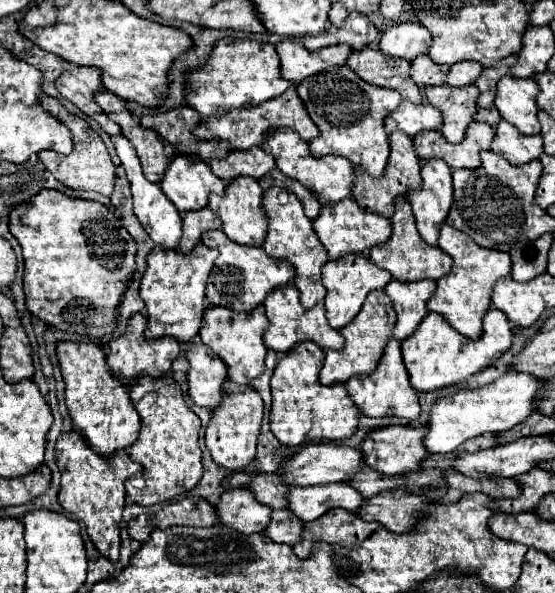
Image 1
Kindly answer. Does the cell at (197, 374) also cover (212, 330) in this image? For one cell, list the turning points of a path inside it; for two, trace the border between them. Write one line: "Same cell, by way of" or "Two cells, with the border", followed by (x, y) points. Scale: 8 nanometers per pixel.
Two cells, with the border (198, 339), (204, 345), (210, 347), (224, 361), (227, 367), (228, 380)

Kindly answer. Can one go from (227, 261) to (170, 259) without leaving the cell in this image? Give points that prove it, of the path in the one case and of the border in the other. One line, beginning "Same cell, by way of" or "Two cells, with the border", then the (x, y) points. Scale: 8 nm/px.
Two cells, with the border (201, 242), (212, 249), (218, 250), (219, 253), (206, 283), (205, 296), (208, 303)

